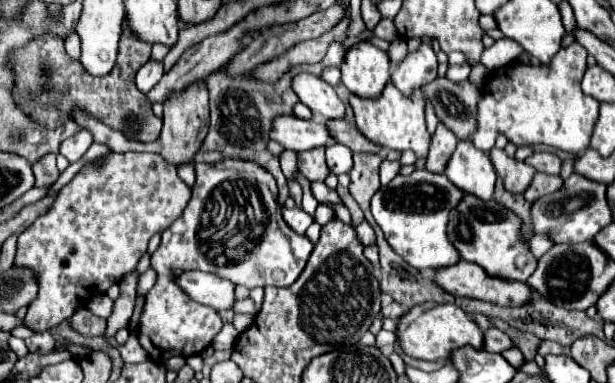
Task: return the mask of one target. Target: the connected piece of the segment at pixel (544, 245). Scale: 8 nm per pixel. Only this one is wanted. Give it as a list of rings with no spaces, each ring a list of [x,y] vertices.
[[[537,233],[537,235],[533,235],[531,239],[529,239],[529,249],[531,249],[531,253],[539,259],[545,251],[549,251],[553,247],[553,241],[549,239],[549,237],[543,237],[541,233]]]

